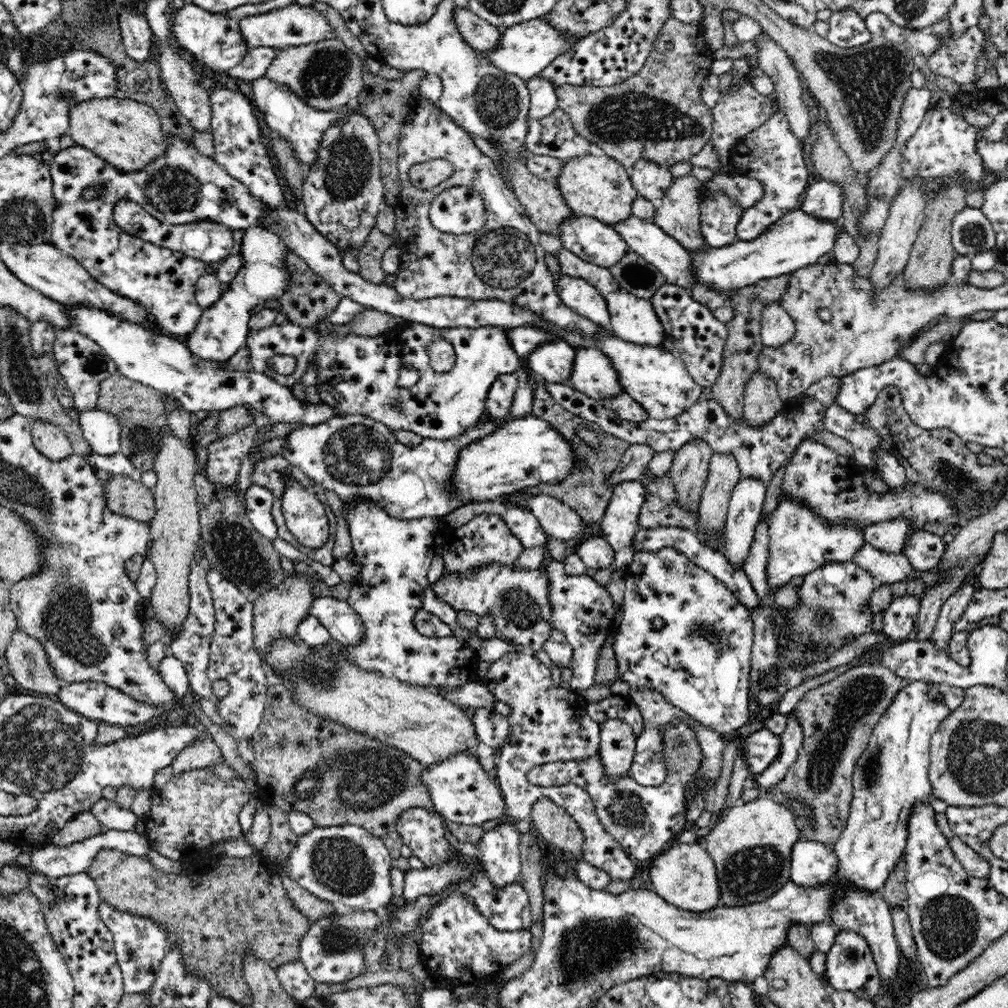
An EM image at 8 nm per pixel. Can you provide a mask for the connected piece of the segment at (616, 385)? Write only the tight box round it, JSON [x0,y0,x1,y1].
[568,348,624,401]

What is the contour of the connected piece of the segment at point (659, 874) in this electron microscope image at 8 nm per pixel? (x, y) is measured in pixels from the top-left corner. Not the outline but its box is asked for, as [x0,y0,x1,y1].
[649,841,720,912]

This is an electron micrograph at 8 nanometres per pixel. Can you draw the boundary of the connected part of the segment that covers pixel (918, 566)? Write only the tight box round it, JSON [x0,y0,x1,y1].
[903,528,945,572]

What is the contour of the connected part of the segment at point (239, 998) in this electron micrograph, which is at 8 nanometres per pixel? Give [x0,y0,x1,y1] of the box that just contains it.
[85,849,312,1007]

